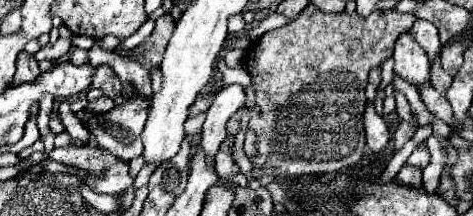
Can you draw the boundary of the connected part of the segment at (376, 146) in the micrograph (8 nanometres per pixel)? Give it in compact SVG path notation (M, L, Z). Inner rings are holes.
M368 104L364 112L364 130L366 130L366 146L378 158L386 150L390 134L388 134L384 118L376 114L372 104Z

